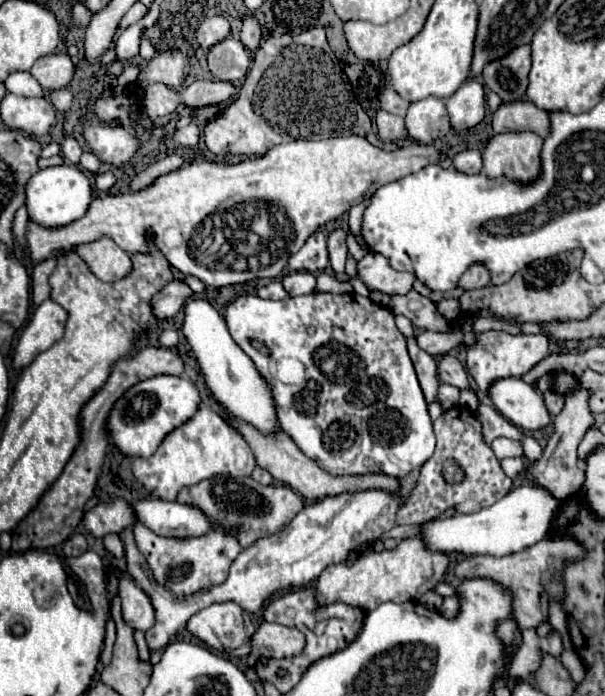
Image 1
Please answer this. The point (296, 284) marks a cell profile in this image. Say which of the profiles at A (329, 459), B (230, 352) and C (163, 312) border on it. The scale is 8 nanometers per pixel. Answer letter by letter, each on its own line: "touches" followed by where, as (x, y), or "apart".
A: touches (302, 295)
B: apart
C: apart

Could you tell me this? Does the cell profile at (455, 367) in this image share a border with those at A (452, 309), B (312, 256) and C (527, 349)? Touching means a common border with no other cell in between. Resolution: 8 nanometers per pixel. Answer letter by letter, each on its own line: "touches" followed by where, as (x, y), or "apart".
A: apart
B: apart
C: touches (470, 377)

